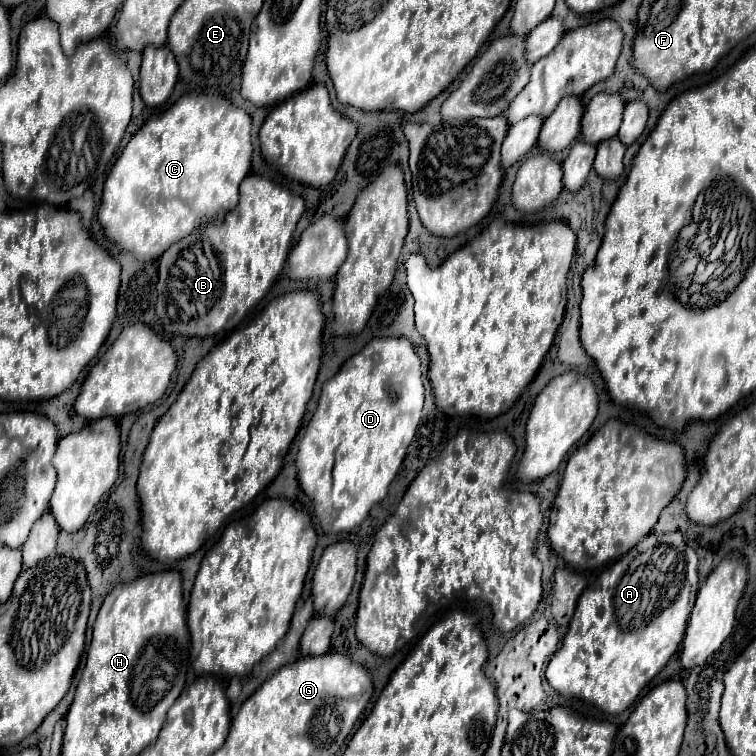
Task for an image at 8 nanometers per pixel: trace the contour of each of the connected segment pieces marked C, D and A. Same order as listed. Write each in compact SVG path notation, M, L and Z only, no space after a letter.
M183 95L163 115L149 119L131 137L131 141L125 145L121 157L115 161L111 173L107 175L107 181L105 181L105 187L103 187L103 199L101 199L99 213L97 213L99 223L103 227L103 233L105 233L105 237L111 243L117 243L123 251L133 253L137 259L157 261L175 241L181 241L183 237L193 233L199 225L205 225L205 223L223 223L225 215L231 209L235 209L235 205L239 201L239 185L247 177L249 167L251 167L251 117L241 107L235 107L231 101L227 101L225 97L217 97L217 95Z
M387 337L369 341L353 355L341 371L323 385L317 411L307 425L295 457L297 481L305 495L313 499L315 515L325 533L341 533L357 529L369 515L371 507L385 499L391 481L395 479L407 447L421 423L423 383L421 363L413 345L405 337Z
M679 531L665 535L649 533L623 559L607 569L595 585L585 589L583 597L579 597L579 605L569 623L563 645L549 661L549 685L561 697L589 701L603 713L623 713L637 699L641 689L667 665L669 657L679 649L697 591L697 553L685 543L683 535Z

